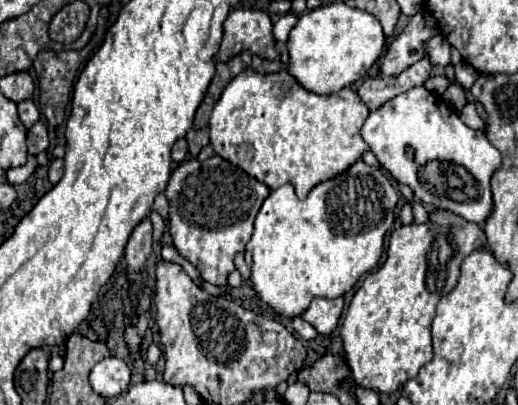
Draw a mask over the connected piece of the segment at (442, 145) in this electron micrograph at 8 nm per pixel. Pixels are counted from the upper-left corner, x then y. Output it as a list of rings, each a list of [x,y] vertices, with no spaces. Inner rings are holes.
[[[425,86],[411,88],[409,92],[403,92],[395,96],[393,100],[385,102],[379,110],[371,112],[361,128],[361,136],[371,148],[371,152],[377,156],[381,168],[385,168],[399,184],[407,184],[419,202],[433,206],[437,210],[449,210],[453,214],[463,216],[469,222],[485,224],[487,218],[493,212],[493,198],[489,180],[491,174],[501,166],[501,154],[499,150],[487,140],[483,130],[471,130],[467,128],[455,110],[447,108],[447,104],[431,94]],[[433,162],[453,162],[469,170],[469,174],[475,178],[477,192],[465,194],[461,202],[451,200],[447,194],[431,192],[423,186],[423,168]]]

